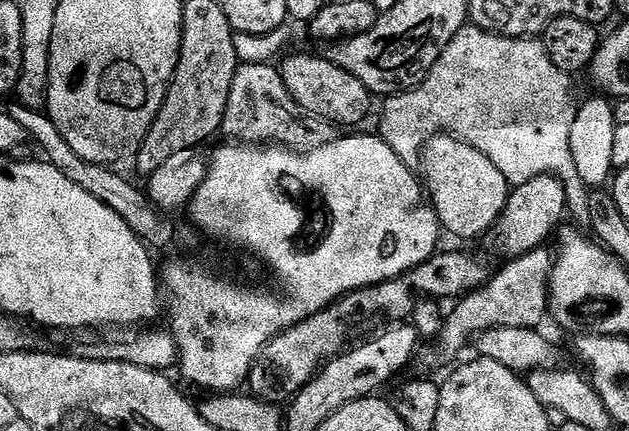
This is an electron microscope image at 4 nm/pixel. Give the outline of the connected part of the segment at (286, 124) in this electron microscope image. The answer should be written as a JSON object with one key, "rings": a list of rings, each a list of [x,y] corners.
{"rings":[[[242,64],[235,71],[227,111],[221,124],[224,136],[237,143],[276,143],[298,151],[328,145],[335,136],[334,126],[325,117],[307,111],[287,91],[280,72],[265,65]]]}

